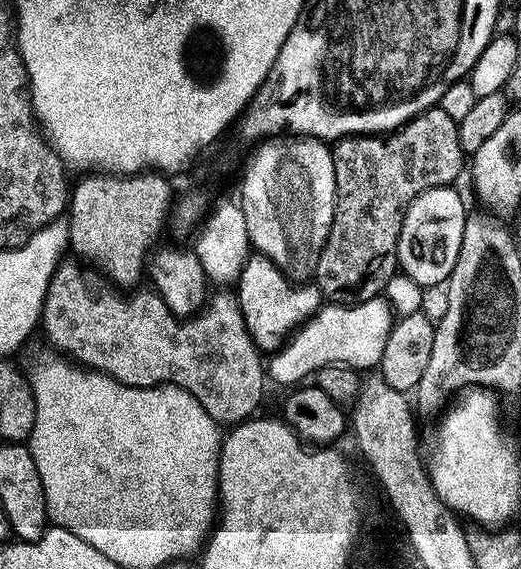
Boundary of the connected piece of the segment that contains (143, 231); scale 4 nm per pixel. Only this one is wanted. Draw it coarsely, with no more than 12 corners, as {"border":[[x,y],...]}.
{"border":[[87,173],[70,250],[119,289],[173,211],[163,173]]}

